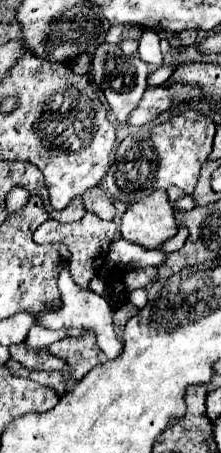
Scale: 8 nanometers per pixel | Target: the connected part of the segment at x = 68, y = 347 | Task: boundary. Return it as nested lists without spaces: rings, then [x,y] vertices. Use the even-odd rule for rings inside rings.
[[[84,330],[82,336],[72,338],[72,340],[60,340],[48,346],[48,352],[52,352],[54,356],[60,356],[62,360],[66,360],[66,364],[70,366],[70,374],[72,378],[82,378],[88,370],[92,370],[98,364],[104,364],[108,358],[106,354],[98,348],[96,344],[96,336],[90,330]]]

